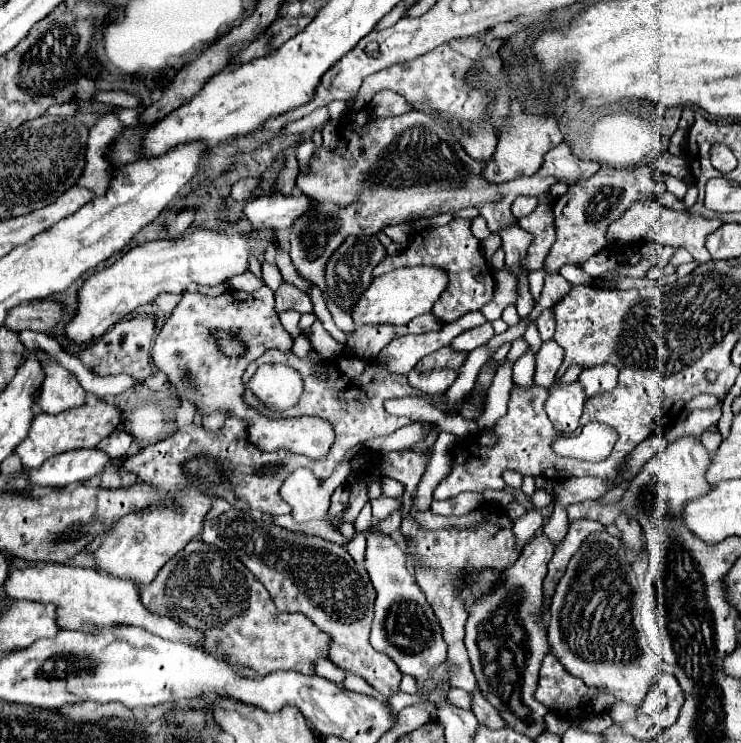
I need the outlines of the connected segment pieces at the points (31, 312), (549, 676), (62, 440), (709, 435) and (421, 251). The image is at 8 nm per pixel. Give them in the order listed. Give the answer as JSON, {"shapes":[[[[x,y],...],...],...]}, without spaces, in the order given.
{"shapes":[[[[31,301],[25,305],[17,305],[17,309],[9,309],[9,317],[5,319],[7,329],[15,331],[43,331],[49,333],[51,327],[61,317],[61,305],[51,301]]],[[[549,653],[543,663],[541,663],[541,671],[539,671],[539,685],[537,685],[537,691],[535,691],[535,699],[539,703],[543,703],[545,707],[563,717],[568,719],[582,719],[585,705],[589,705],[595,713],[603,711],[603,709],[611,709],[615,703],[619,703],[613,695],[605,695],[603,689],[597,689],[597,687],[585,687],[583,689],[583,681],[565,673],[565,669],[561,667],[561,663],[557,663],[557,659]]],[[[99,401],[95,405],[83,405],[83,407],[77,407],[77,409],[69,409],[69,411],[63,411],[59,415],[39,413],[33,419],[33,425],[29,429],[29,437],[15,449],[15,453],[19,455],[21,463],[27,469],[37,469],[43,461],[47,461],[53,455],[73,451],[73,449],[95,447],[117,425],[119,425],[119,411],[115,409],[115,405],[105,403],[105,401]]],[[[713,424],[703,432],[700,439],[710,455],[714,455],[722,441],[722,437],[718,429],[718,425]]],[[[453,219],[445,227],[427,227],[419,231],[413,243],[405,251],[401,251],[399,255],[385,257],[373,269],[373,277],[379,277],[383,273],[389,273],[399,267],[409,267],[409,265],[435,265],[449,271],[447,291],[443,291],[439,301],[433,305],[433,313],[437,317],[443,317],[443,321],[447,323],[451,323],[453,319],[459,319],[461,315],[469,311],[479,311],[485,303],[493,299],[493,287],[495,287],[495,283],[491,281],[493,275],[489,273],[487,261],[483,257],[481,241],[471,233],[469,219]]]]}

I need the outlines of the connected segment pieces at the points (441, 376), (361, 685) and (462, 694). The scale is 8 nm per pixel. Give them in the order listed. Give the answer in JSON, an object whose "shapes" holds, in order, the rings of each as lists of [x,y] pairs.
{"shapes":[[[[445,369],[445,371],[433,371],[427,375],[419,375],[417,371],[411,371],[409,375],[409,385],[421,393],[427,395],[437,395],[437,393],[445,393],[447,387],[455,381],[457,373]]],[[[347,674],[342,687],[357,693],[373,695],[373,688],[363,678],[355,675]]],[[[451,688],[447,701],[461,707],[461,709],[471,709],[471,693],[469,691],[461,691],[459,688]]]]}

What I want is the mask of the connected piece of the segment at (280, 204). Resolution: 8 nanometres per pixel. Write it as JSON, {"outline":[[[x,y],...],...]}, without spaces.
{"outline":[[[261,195],[243,209],[251,229],[287,229],[299,215],[309,211],[313,203],[305,195]]]}

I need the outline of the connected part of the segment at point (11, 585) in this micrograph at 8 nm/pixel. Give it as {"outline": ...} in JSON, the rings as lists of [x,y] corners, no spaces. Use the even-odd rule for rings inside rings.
{"outline":[[[35,565],[25,569],[13,567],[9,571],[9,577],[5,579],[3,591],[11,599],[27,599],[57,605],[57,621],[61,621],[61,629],[91,629],[95,625],[125,623],[143,627],[153,635],[159,635],[169,641],[181,641],[195,649],[201,641],[201,631],[189,629],[169,617],[157,617],[149,613],[139,599],[139,589],[131,581],[115,579],[95,569],[83,569],[71,565]]]}

